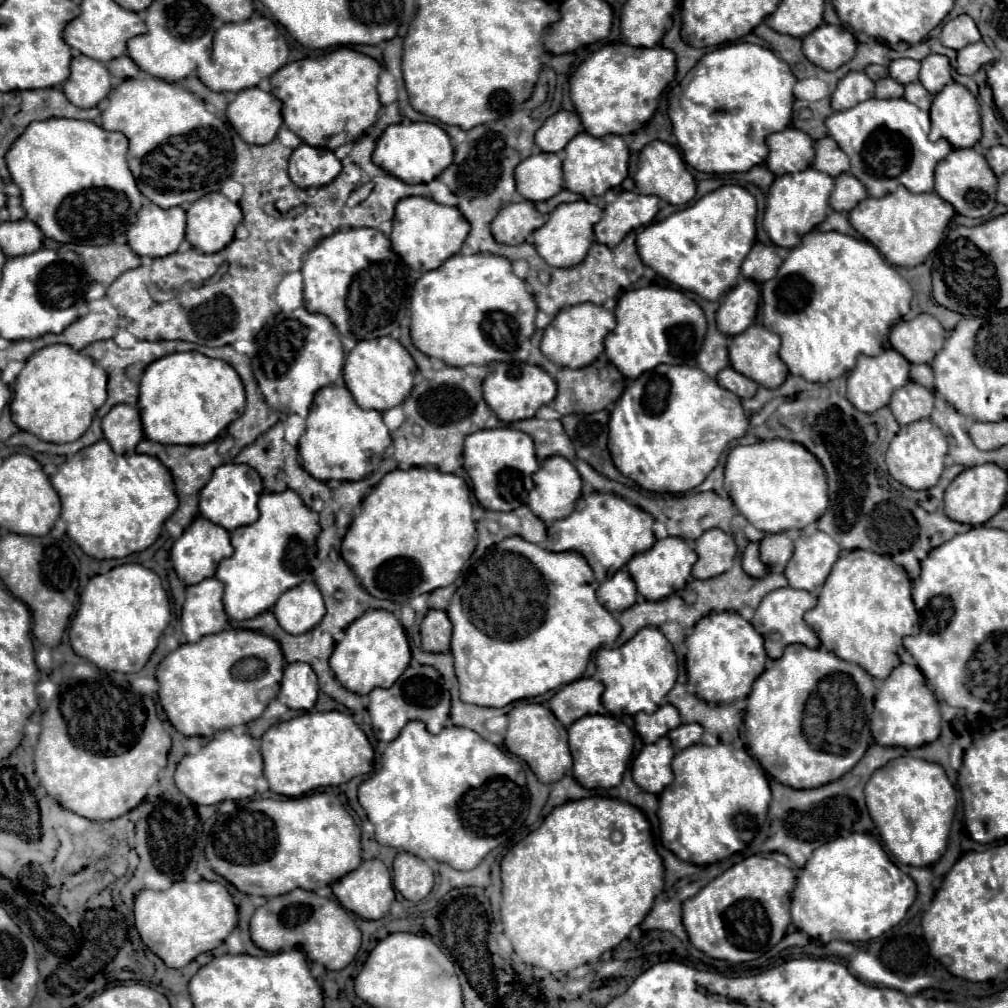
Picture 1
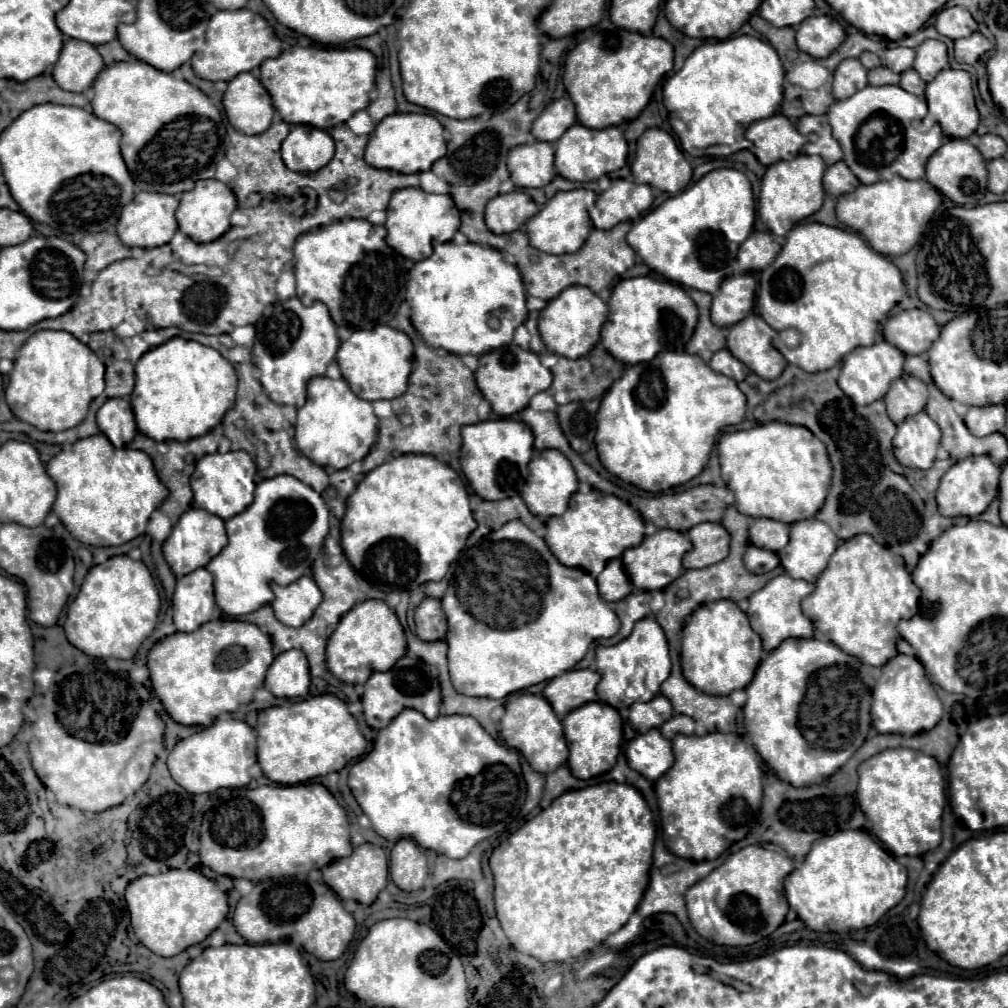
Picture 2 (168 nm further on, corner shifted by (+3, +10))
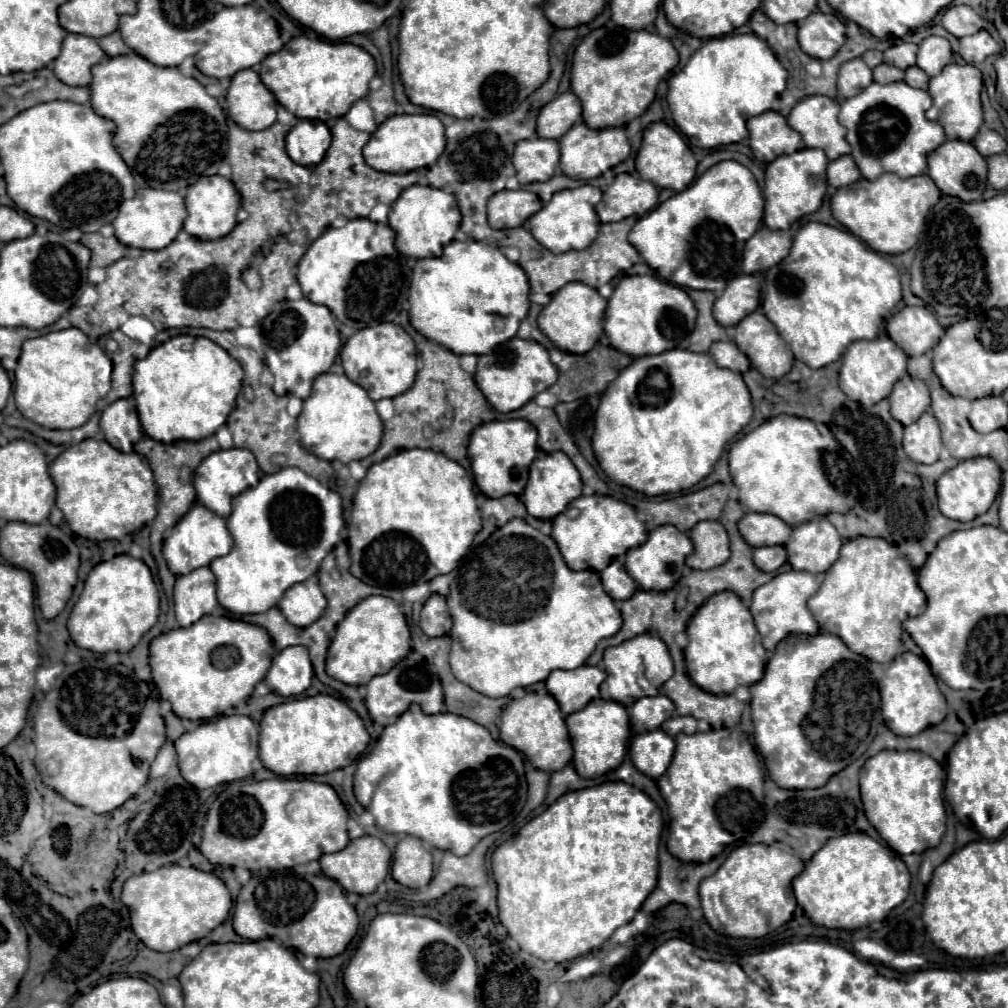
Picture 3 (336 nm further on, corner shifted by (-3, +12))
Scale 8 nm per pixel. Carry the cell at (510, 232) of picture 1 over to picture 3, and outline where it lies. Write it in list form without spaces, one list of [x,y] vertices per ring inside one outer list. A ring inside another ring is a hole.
[[[518,189],[518,191],[500,191],[488,201],[488,223],[494,229],[512,229],[526,223],[528,217],[542,209],[542,201],[536,193]]]

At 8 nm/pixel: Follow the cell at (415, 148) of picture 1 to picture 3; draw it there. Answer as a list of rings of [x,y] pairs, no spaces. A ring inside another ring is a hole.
[[[430,113],[422,115],[394,115],[378,125],[372,133],[370,141],[364,145],[364,159],[366,163],[384,173],[408,173],[424,167],[432,167],[438,157],[442,155],[446,145],[444,125],[438,117]]]

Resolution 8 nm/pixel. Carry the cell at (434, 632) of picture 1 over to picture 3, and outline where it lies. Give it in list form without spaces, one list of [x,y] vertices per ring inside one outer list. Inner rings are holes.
[[[430,595],[430,599],[424,603],[420,613],[420,629],[428,637],[442,637],[450,633],[452,617],[446,607],[446,597]]]

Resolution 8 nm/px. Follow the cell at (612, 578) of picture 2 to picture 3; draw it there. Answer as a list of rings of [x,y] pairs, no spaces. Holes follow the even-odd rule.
[[[614,559],[602,573],[602,585],[612,599],[628,599],[638,589],[634,579],[626,573],[622,559]]]

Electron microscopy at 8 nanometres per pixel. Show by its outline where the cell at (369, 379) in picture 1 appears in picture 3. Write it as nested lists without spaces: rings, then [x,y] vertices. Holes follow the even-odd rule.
[[[382,323],[376,327],[366,327],[354,333],[340,353],[346,377],[362,385],[372,401],[384,397],[396,397],[414,385],[416,377],[416,345],[412,337],[394,323]]]

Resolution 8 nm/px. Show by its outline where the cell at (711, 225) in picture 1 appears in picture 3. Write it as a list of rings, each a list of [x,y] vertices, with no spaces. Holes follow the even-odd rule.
[[[720,161],[702,177],[698,177],[690,187],[672,195],[646,217],[638,219],[628,235],[628,241],[662,279],[688,289],[722,291],[732,277],[742,273],[744,243],[762,225],[762,205],[764,199],[754,175],[736,161]]]

